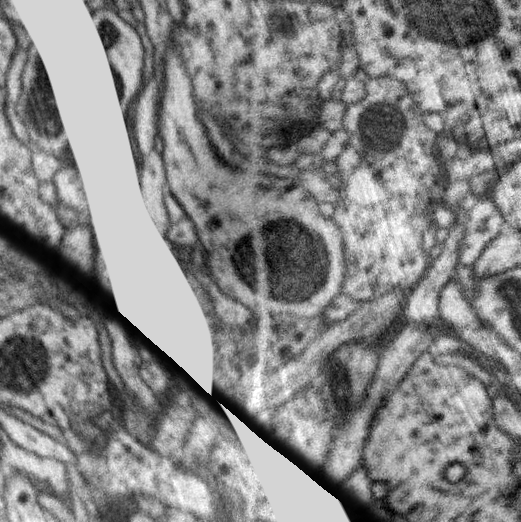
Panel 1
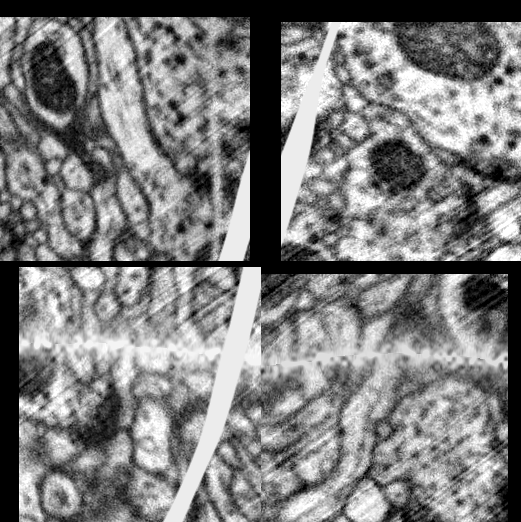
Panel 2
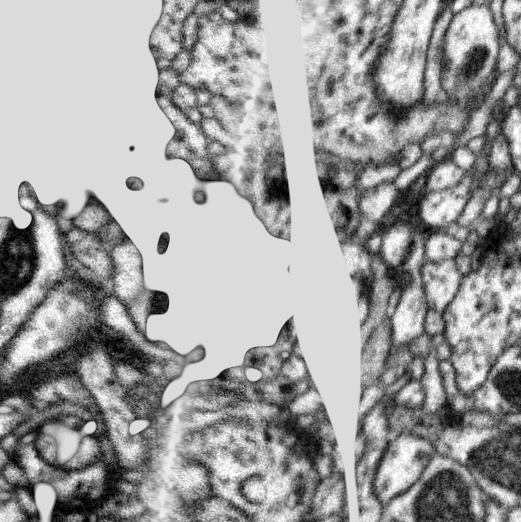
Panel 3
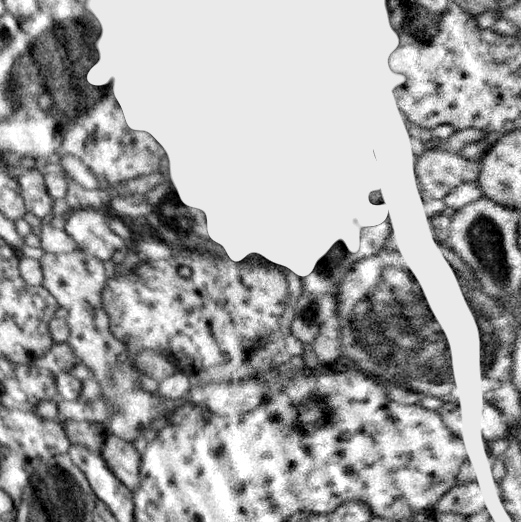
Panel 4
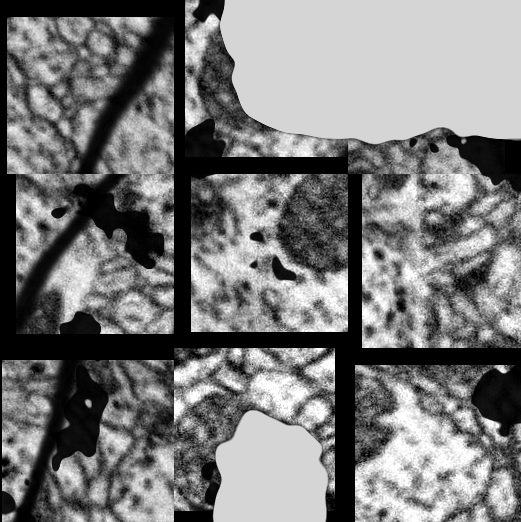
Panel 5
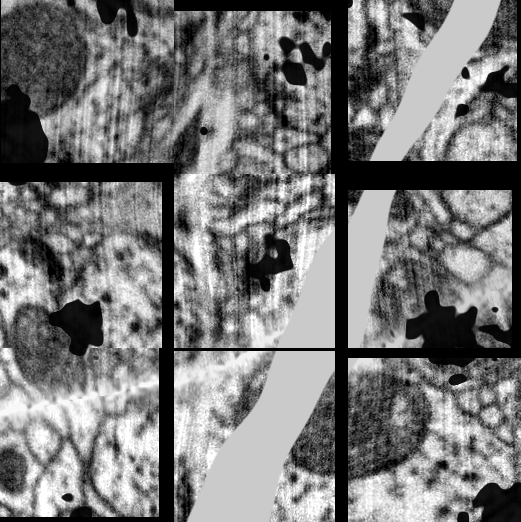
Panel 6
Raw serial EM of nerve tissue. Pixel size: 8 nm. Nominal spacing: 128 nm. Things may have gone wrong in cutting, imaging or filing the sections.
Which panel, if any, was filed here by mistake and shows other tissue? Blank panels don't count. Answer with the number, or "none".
none

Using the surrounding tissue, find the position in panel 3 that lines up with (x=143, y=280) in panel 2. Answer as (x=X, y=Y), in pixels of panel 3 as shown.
(x=394, y=288)

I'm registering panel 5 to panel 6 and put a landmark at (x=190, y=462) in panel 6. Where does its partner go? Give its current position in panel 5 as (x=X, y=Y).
(x=245, y=284)

